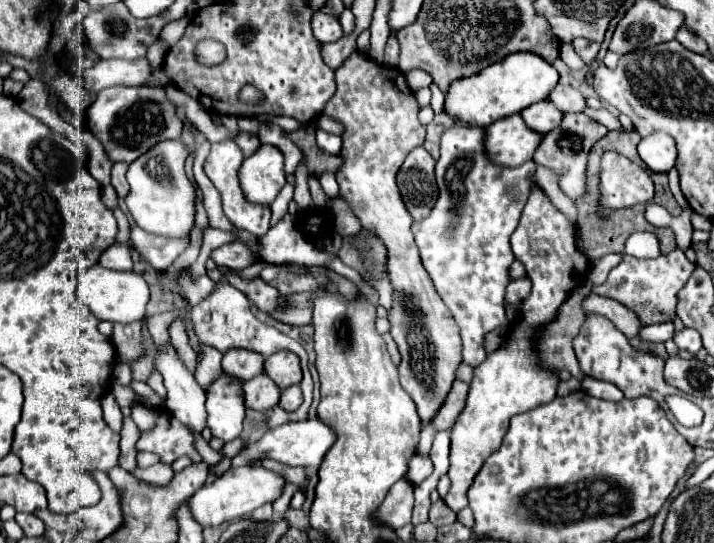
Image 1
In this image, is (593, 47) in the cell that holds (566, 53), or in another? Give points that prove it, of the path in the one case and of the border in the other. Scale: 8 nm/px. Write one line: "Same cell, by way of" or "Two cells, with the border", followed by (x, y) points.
Two cells, with the border (573, 48), (576, 51), (576, 54), (578, 54), (578, 56), (580, 56), (580, 58), (582, 58), (582, 60), (589, 67)

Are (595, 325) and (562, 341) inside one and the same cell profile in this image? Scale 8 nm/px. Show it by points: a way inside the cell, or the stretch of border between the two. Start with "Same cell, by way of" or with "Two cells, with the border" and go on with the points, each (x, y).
Two cells, with the border (587, 377), (582, 372), (578, 358), (576, 358), (573, 341), (579, 334), (585, 319), (591, 315)

